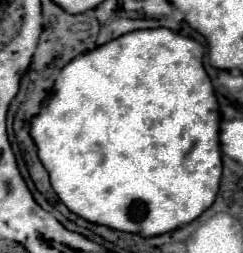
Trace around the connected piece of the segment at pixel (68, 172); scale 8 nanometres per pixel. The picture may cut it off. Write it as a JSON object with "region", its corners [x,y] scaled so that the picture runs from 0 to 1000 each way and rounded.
{"region":[[[695,111],[638,119],[556,119],[506,134],[325,229],[292,237],[235,300],[218,364],[177,403],[169,443],[128,474],[128,538],[160,585],[160,632],[210,696],[210,735],[251,783],[251,798],[317,854],[449,893],[465,909],[556,917],[580,933],[646,933],[704,917],[786,870],[802,870],[835,830],[852,830],[901,751],[909,711],[909,581],[901,557],[909,451],[901,411],[868,340],[868,316],[835,269],[835,182],[794,150],[749,142]]]}

